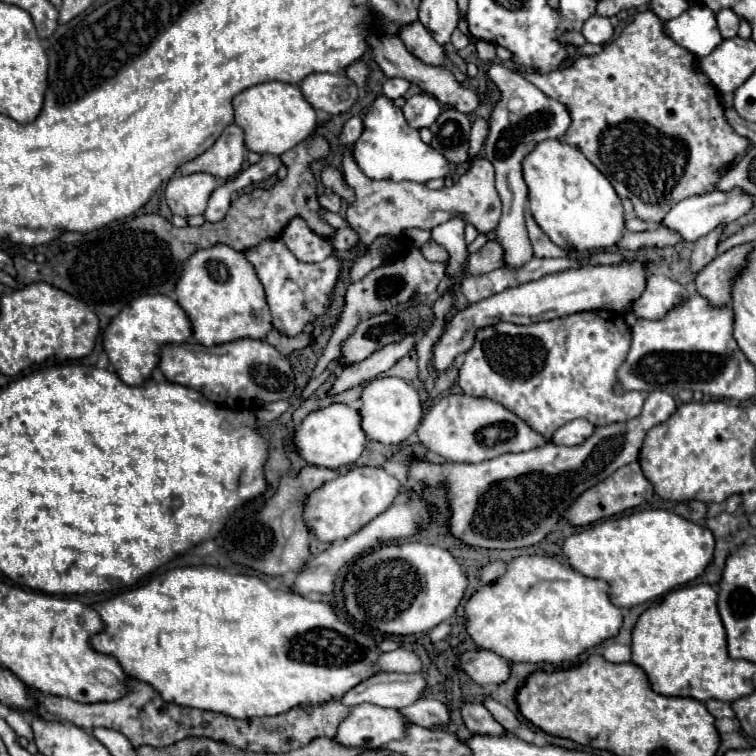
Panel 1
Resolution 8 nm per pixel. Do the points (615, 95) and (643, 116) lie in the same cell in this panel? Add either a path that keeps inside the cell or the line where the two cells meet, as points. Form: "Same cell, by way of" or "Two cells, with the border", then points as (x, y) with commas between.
Same cell, by way of (630, 113)

